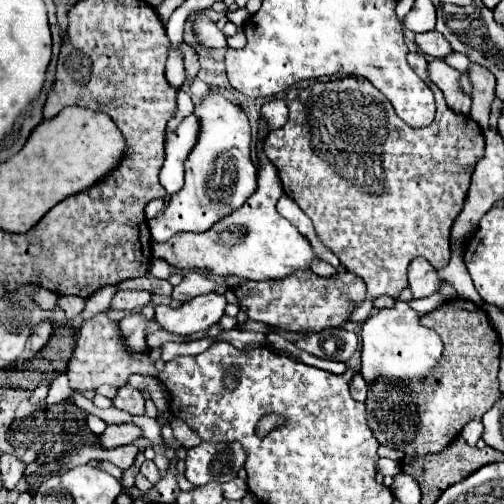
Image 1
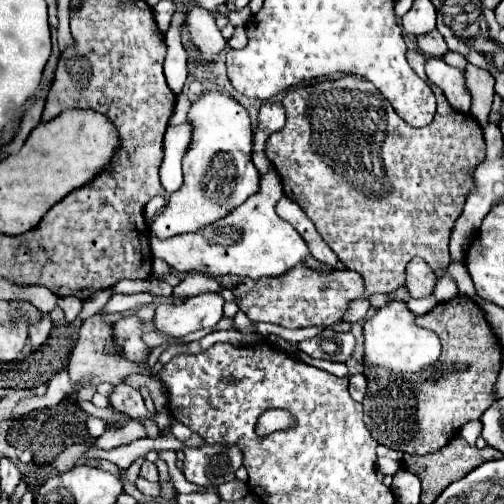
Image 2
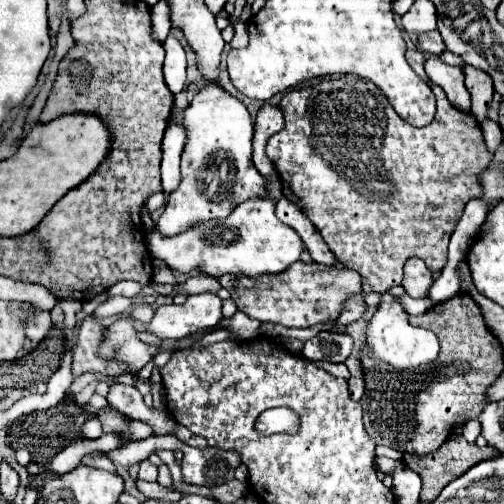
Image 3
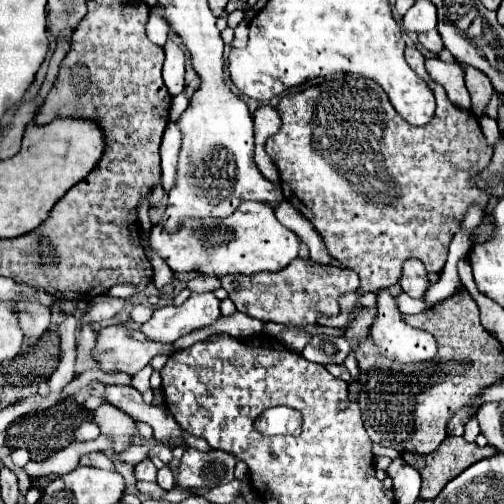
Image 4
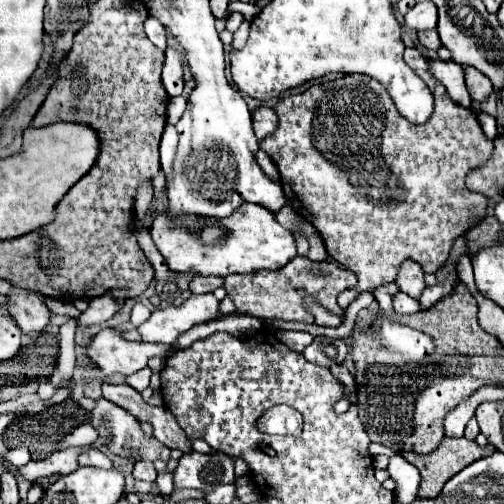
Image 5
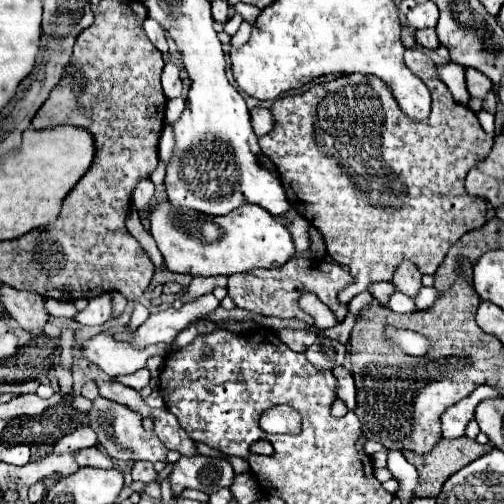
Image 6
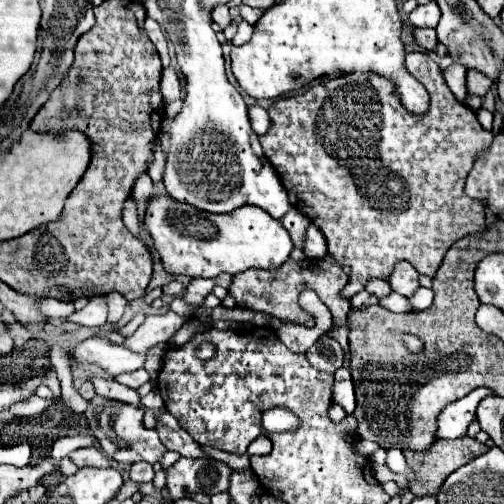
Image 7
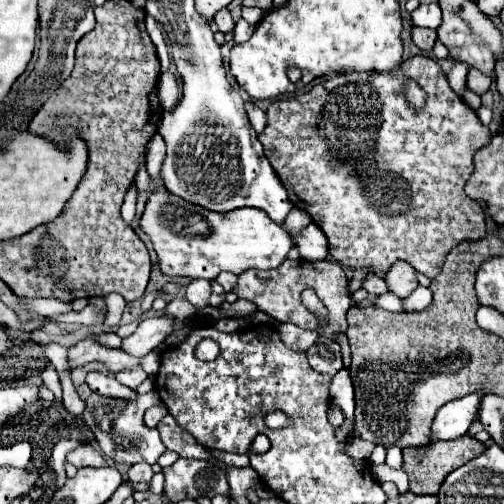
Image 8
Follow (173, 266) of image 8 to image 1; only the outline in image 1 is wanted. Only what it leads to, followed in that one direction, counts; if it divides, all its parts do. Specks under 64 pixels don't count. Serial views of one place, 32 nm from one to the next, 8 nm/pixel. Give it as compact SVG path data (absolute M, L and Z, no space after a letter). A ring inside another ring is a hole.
M258 148L262 168L258 174L258 190L246 200L246 204L238 210L234 210L230 216L218 220L210 230L200 232L200 234L176 234L166 242L152 242L152 252L156 258L166 260L170 266L178 270L204 270L214 276L240 276L240 278L250 278L250 280L274 280L274 278L284 278L292 274L298 268L308 268L308 262L314 260L314 252L310 242L286 220L276 212L276 204L284 191L281 180L272 162L264 156L262 148Z

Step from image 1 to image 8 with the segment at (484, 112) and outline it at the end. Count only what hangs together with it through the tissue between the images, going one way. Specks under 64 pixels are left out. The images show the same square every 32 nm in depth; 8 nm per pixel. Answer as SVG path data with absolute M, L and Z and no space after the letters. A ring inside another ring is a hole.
M470 68L468 72L468 88L474 90L476 94L484 94L492 84L492 78L484 72L478 72L476 68Z

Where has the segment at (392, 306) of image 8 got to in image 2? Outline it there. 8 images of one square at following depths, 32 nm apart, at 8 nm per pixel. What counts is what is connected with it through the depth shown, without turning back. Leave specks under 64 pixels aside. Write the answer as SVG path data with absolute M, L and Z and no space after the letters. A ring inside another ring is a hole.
M432 296L420 298L420 300L414 300L414 298L408 298L408 300L406 300L406 306L408 306L408 310L410 310L412 314L426 314L426 312L430 312L430 308L436 306L436 304L438 304L438 302L436 302Z

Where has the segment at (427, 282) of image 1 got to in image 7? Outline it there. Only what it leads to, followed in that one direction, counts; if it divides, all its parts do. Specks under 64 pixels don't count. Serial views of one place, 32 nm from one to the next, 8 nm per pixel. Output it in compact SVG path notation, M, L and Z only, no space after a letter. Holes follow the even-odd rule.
M398 262L394 266L394 270L392 270L392 274L388 276L388 284L390 284L390 288L394 292L398 292L398 294L402 294L402 296L408 298L420 286L418 272L416 272L416 268L410 262Z

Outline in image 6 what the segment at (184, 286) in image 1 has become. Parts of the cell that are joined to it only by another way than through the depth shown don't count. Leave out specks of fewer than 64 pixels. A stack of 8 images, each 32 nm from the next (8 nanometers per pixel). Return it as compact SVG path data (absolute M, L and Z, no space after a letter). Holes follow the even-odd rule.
M200 276L200 278L192 278L192 282L190 282L188 290L184 292L182 300L184 302L192 302L192 300L212 292L216 286L224 286L226 288L226 284L228 284L228 276L216 276L216 278L214 276L212 278L202 278Z

